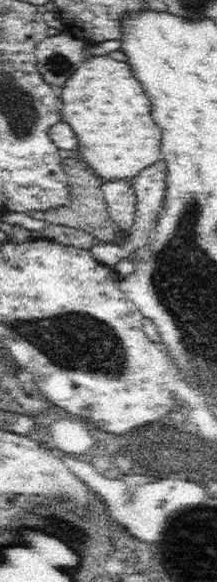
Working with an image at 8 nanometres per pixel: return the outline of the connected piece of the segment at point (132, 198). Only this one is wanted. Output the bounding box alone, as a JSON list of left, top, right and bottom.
[102,179,136,232]

